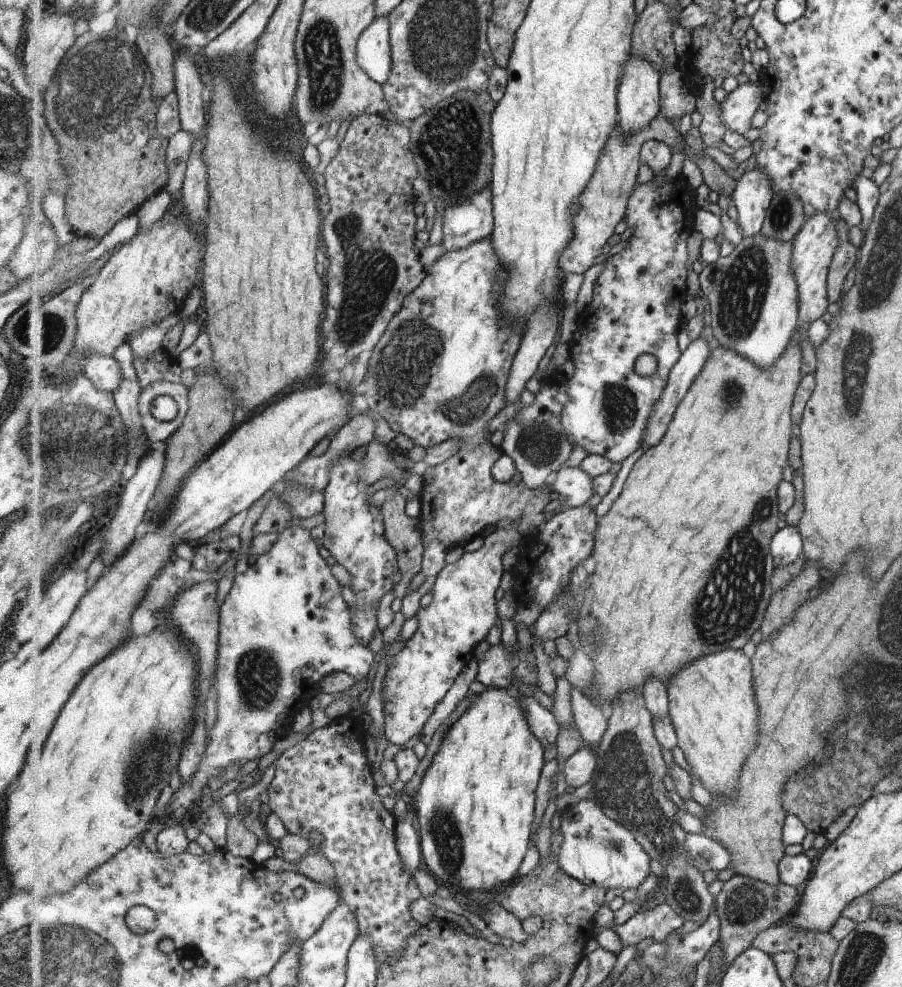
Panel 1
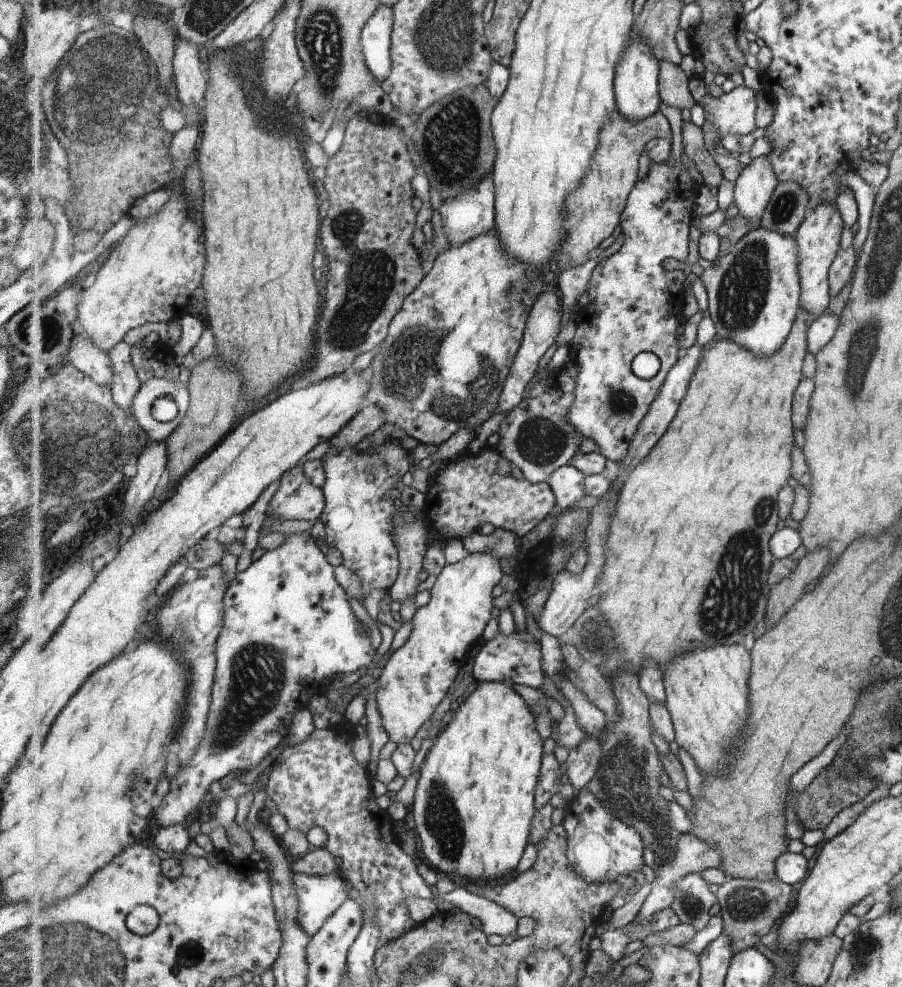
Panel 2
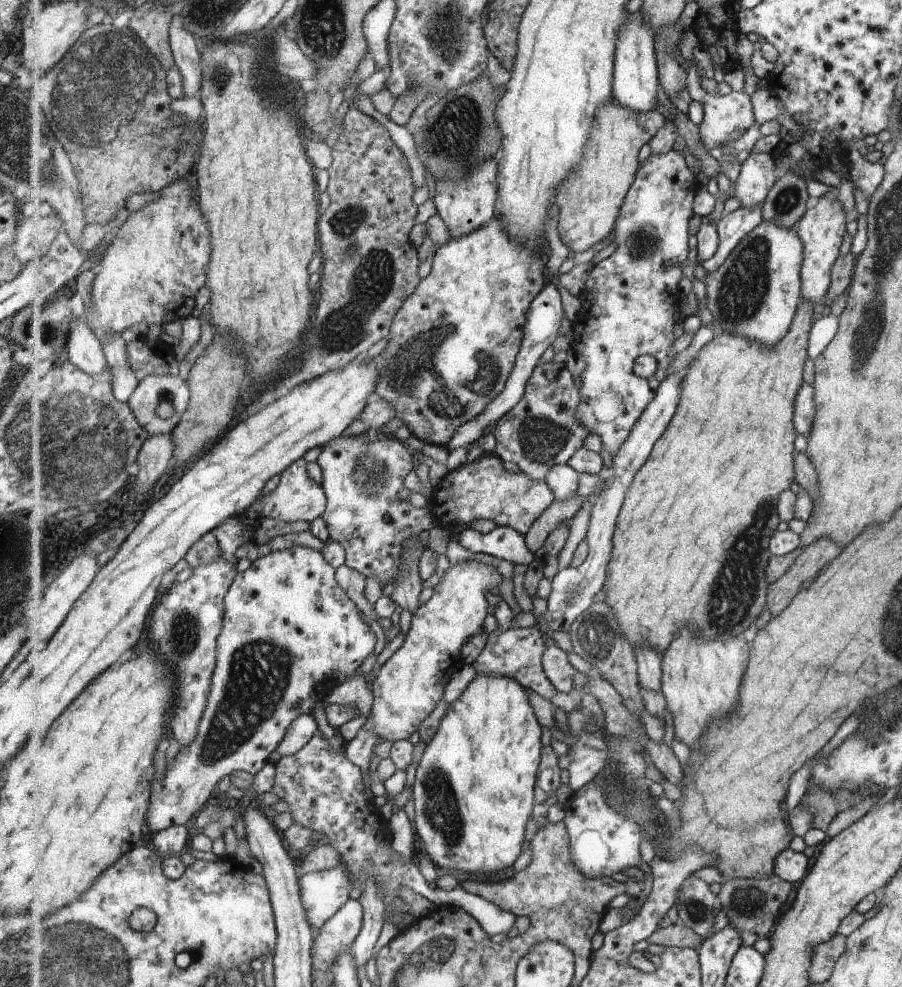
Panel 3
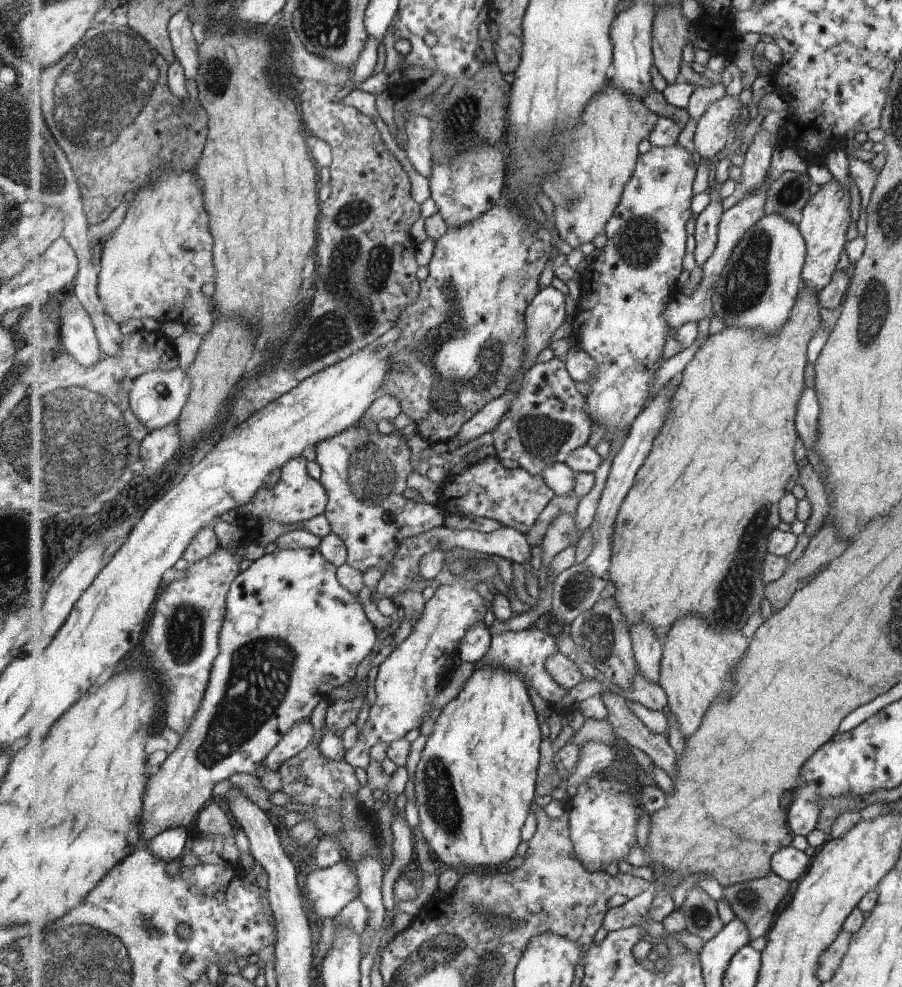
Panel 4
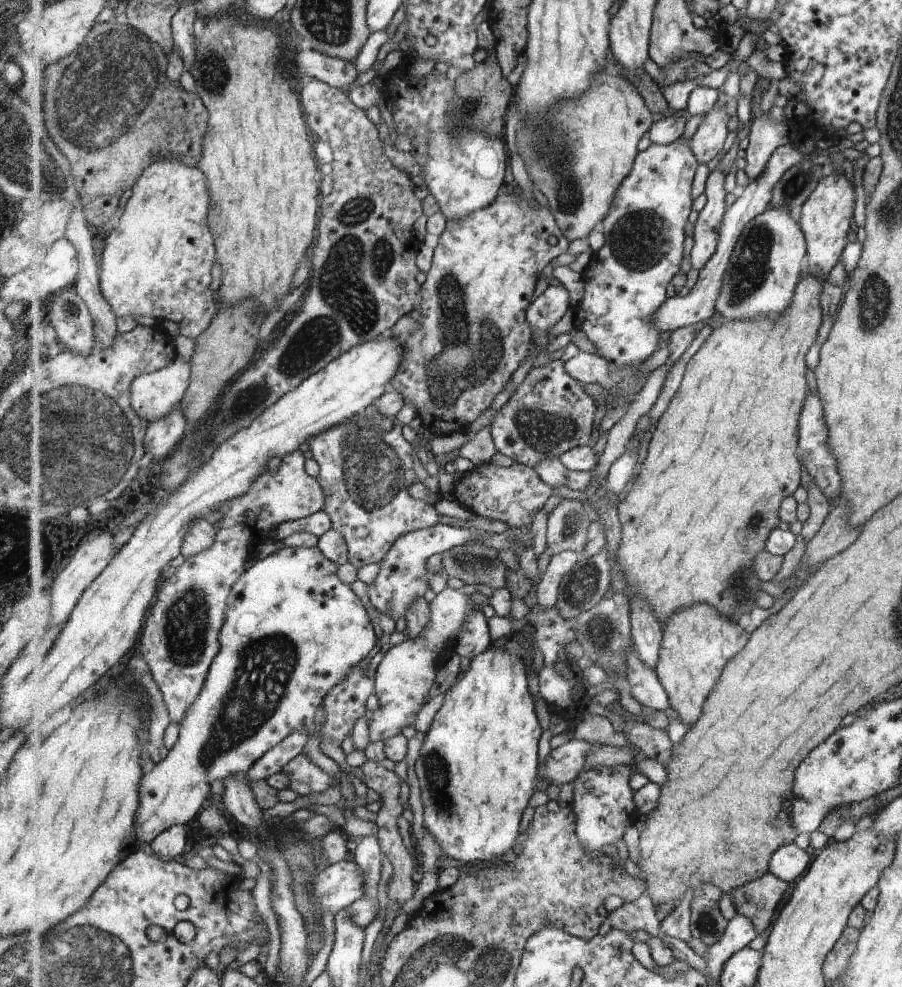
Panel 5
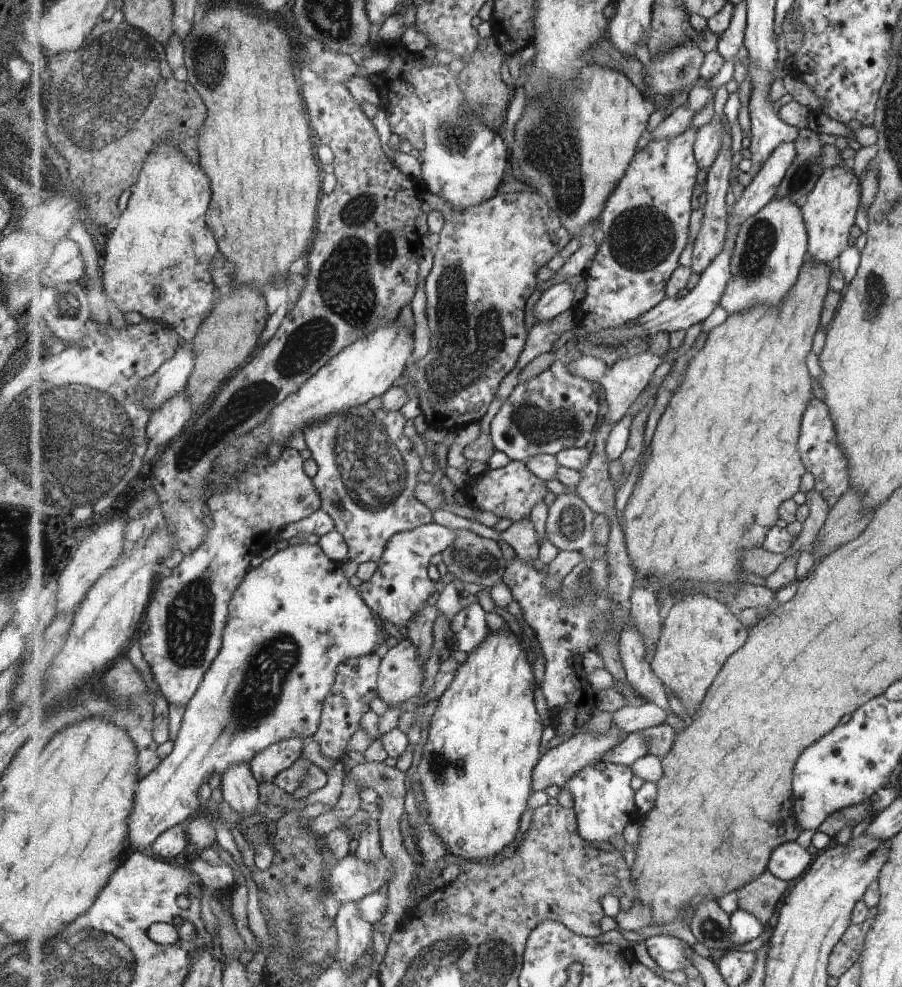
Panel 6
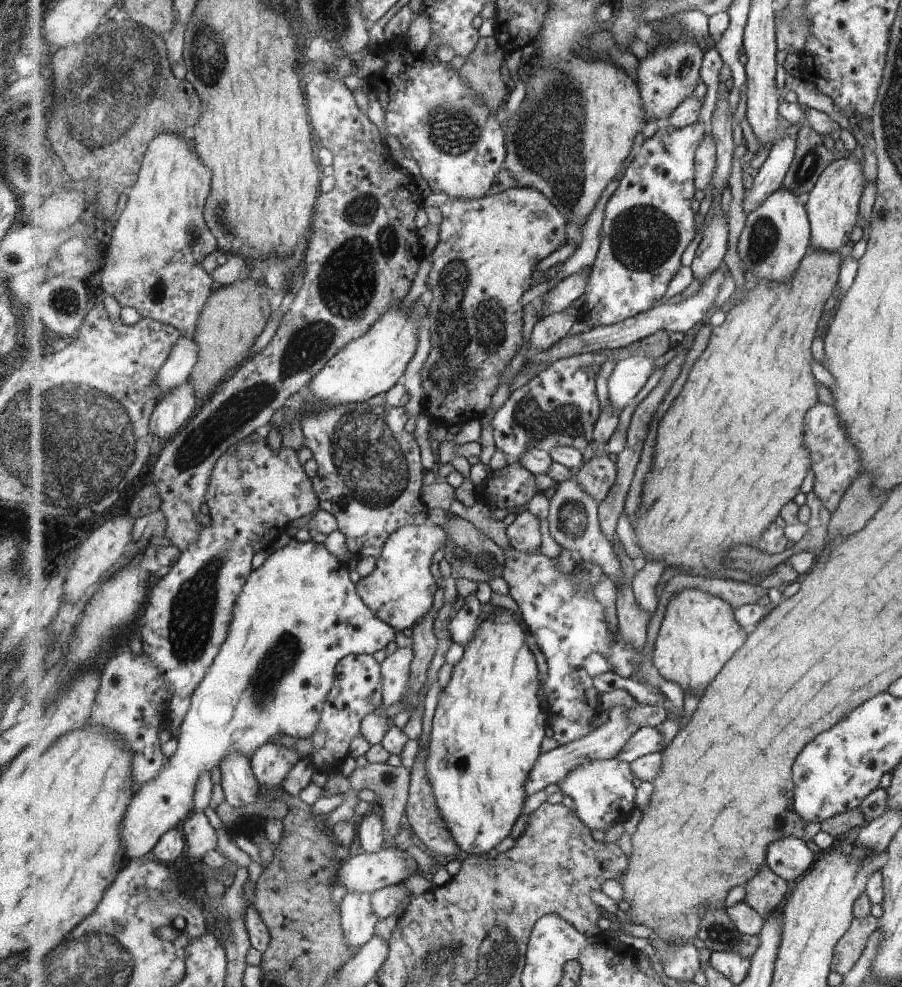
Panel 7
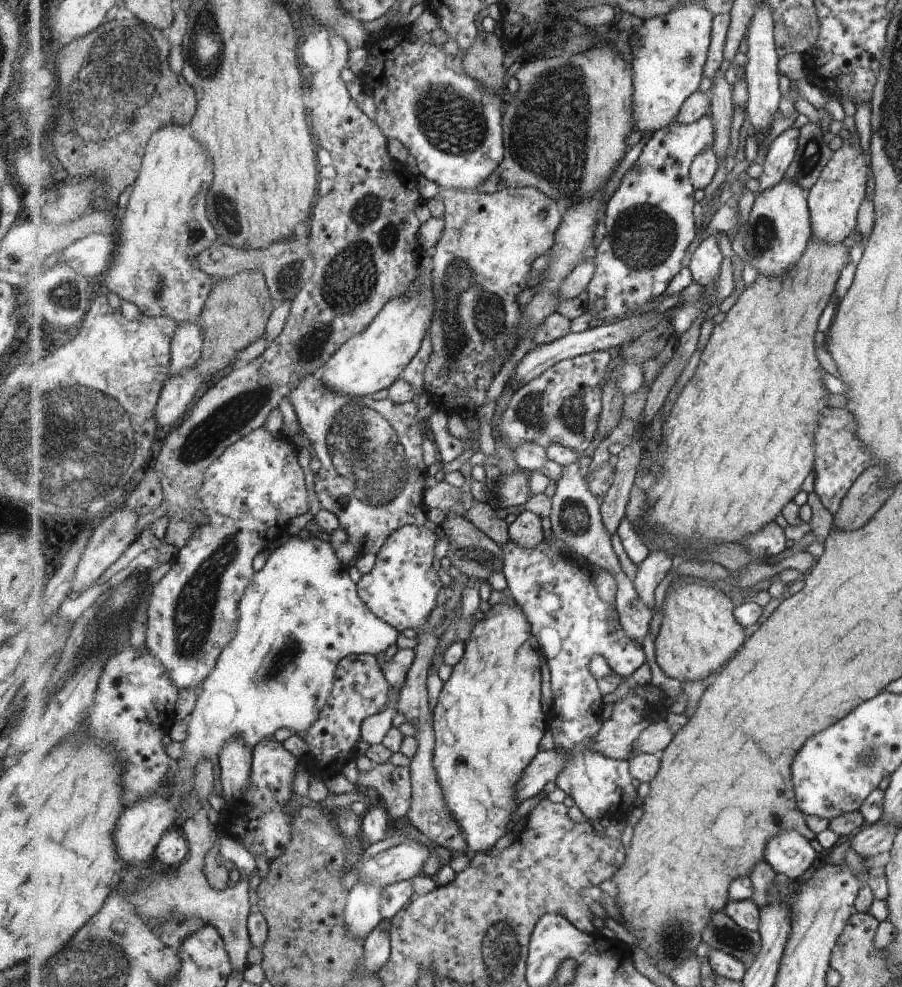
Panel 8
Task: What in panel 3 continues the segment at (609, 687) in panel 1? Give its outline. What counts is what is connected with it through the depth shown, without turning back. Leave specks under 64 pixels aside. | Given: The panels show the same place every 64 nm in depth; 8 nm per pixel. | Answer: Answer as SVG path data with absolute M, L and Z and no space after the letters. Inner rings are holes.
M803 298L789 332L776 345L766 345L752 341L739 333L722 331L702 347L695 356L695 360L688 366L675 416L669 423L665 434L655 443L649 460L635 475L616 522L615 547L605 586L607 594L605 601L615 611L620 629L626 634L634 648L639 643L647 641L664 654L673 643L674 636L685 627L691 627L698 637L703 635L711 640L728 641L741 636L749 628L749 624L753 624L759 618L759 614L763 612L763 608L767 604L767 588L769 588L765 570L767 570L769 558L773 555L770 551L770 540L777 532L779 522L782 521L778 511L780 496L782 492L791 488L793 482L798 480L795 454L793 454L798 432L793 416L798 394L804 385L803 368L805 368L808 358L807 340L809 340L809 332L811 332L817 316L819 316L819 312L816 304Z

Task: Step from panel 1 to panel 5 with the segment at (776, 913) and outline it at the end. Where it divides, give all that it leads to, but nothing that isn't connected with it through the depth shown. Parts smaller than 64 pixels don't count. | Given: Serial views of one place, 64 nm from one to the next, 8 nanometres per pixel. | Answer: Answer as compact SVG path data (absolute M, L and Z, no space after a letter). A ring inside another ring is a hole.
M771 871L760 879L755 879L729 894L734 896L739 912L749 916L760 934L767 934L773 924L775 912L783 894L789 890L784 880L777 878Z

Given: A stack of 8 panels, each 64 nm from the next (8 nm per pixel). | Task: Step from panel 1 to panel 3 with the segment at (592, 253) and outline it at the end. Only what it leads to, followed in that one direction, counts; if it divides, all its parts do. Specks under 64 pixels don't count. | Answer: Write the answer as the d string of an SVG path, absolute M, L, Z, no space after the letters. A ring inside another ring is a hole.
M613 96L613 99L606 102L597 114L594 120L593 135L590 136L589 147L586 148L586 155L583 155L581 166L571 173L566 182L558 188L558 194L555 203L559 208L558 232L563 244L570 250L570 254L589 250L595 242L602 242L607 238L611 231L613 232L621 208L627 198L631 185L635 182L638 174L639 150L643 144L649 144L650 140L662 130L667 120L663 114L656 111L641 112L635 109L624 107L619 99Z

